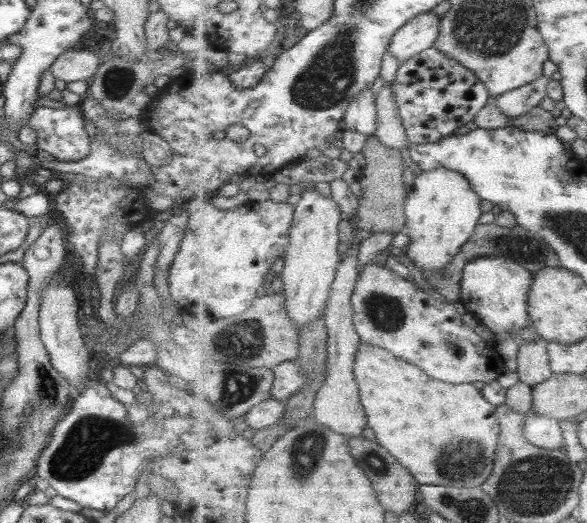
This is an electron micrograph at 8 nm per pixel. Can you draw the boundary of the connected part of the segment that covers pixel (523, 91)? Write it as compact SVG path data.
M542 76L533 83L526 84L525 87L505 92L504 95L494 99L494 104L512 121L542 104L542 100L547 96L550 81L550 77Z

